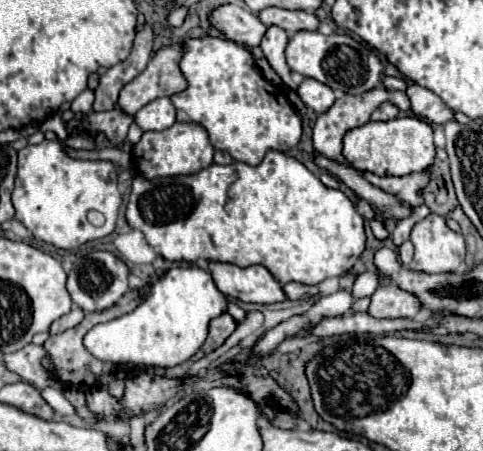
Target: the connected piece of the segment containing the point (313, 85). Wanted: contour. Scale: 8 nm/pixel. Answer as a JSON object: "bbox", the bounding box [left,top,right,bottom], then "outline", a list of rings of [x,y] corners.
{"bbox":[296,78,336,114],"outline":[[[304,78],[296,92],[298,92],[298,96],[302,98],[302,102],[308,108],[312,108],[312,110],[316,110],[320,114],[326,112],[336,100],[332,88],[322,84],[322,82],[318,82],[318,80],[314,80],[314,78]]]}

